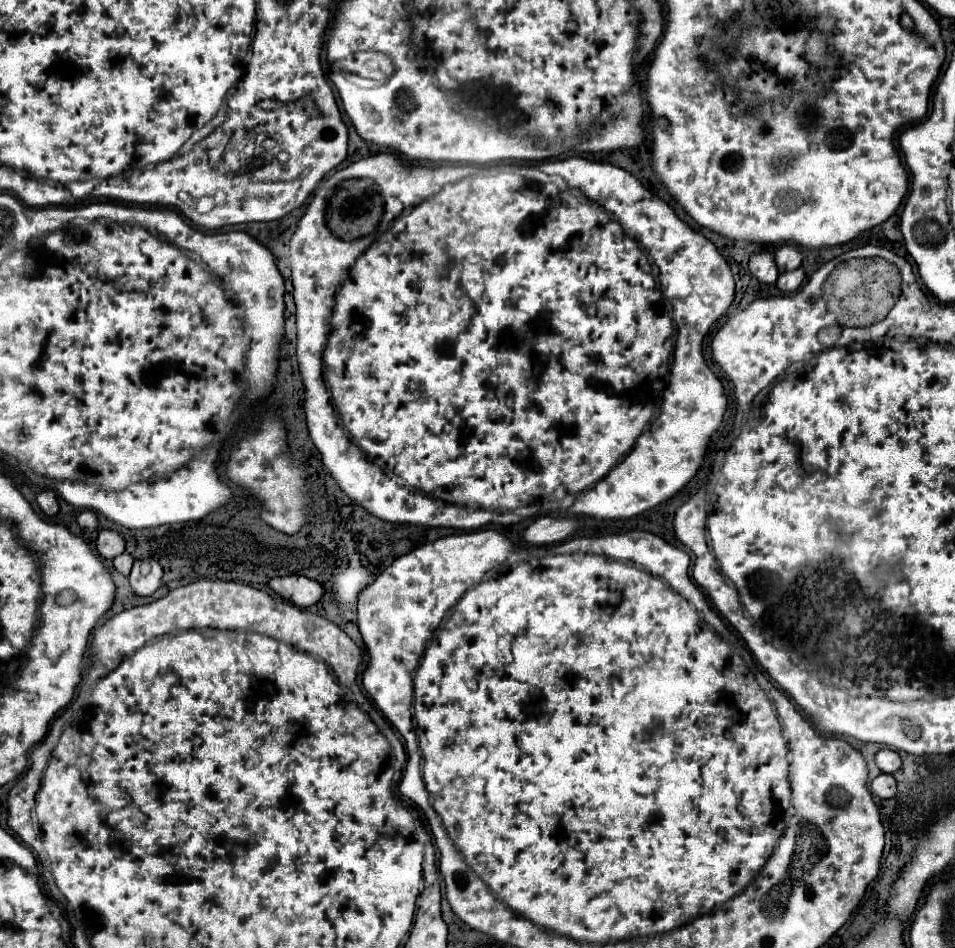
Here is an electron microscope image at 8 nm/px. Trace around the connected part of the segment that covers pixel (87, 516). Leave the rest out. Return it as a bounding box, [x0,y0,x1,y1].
[78,510,98,532]

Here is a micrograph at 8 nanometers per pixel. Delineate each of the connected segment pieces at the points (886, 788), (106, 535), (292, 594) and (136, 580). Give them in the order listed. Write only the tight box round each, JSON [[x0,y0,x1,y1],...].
[[870,774,896,798],[98,530,124,560],[268,576,322,608],[130,558,162,596]]

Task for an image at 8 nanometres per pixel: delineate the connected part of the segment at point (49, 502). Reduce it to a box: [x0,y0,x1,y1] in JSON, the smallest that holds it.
[36,490,58,516]

